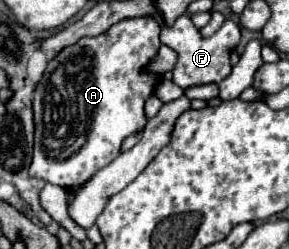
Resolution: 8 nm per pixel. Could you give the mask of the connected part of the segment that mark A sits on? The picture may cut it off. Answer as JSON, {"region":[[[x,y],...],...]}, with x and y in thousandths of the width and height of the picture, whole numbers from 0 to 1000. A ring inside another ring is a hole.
{"region":[[[464,68],[401,92],[353,141],[270,157],[256,189],[221,189],[187,237],[173,237],[152,309],[118,365],[125,566],[104,663],[111,711],[208,743],[221,759],[277,743],[415,622],[415,574],[436,550],[498,526],[512,486],[498,462],[498,414],[519,382],[533,382],[533,357],[554,325],[554,309],[519,301],[505,269],[519,237],[547,221],[554,181],[554,92],[533,68]]]}

